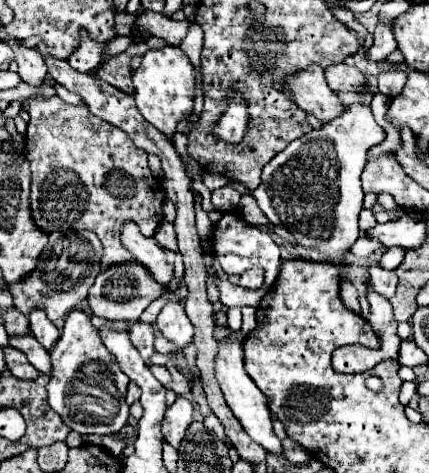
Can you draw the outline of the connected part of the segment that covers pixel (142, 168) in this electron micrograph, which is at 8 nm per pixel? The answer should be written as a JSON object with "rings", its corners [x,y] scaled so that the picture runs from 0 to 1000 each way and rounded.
{"rings":[[[119,201],[110,209],[72,205],[72,209],[54,214],[54,235],[63,235],[72,243],[72,256],[63,268],[58,319],[72,340],[72,362],[77,362],[72,446],[77,446],[82,471],[105,493],[193,488],[193,484],[221,488],[240,514],[240,548],[235,548],[240,569],[263,556],[301,552],[305,539],[301,539],[301,531],[291,531],[291,522],[277,510],[282,471],[305,463],[329,480],[333,497],[352,501],[352,497],[361,497],[361,484],[380,463],[375,433],[385,425],[385,408],[347,357],[343,323],[319,315],[310,307],[310,298],[282,273],[226,252],[207,235],[207,226],[198,226],[198,218],[161,222],[138,201]]]}

